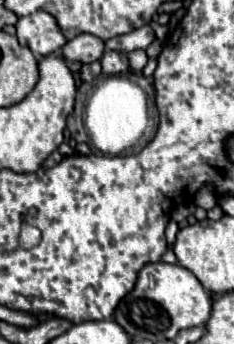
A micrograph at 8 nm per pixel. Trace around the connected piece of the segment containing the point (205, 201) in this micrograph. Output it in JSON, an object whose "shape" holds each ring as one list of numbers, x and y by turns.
{"shape":[[204,186,198,194,196,194,196,206,204,208,204,210,212,210,216,206,216,194,212,192,210,186]]}

